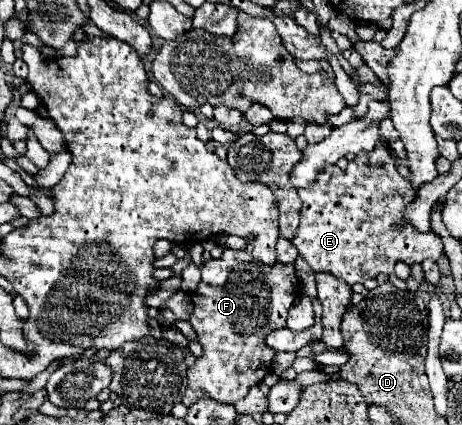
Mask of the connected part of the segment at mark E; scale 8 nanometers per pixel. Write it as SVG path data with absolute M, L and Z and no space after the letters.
M386 145L358 155L346 171L336 165L324 167L310 187L298 189L298 197L302 201L300 227L292 245L314 271L334 273L350 287L380 273L394 273L398 261L414 265L424 259L438 261L442 255L442 241L434 231L420 233L412 225L394 227L394 221L402 221L402 211L416 199L416 191L398 173Z

